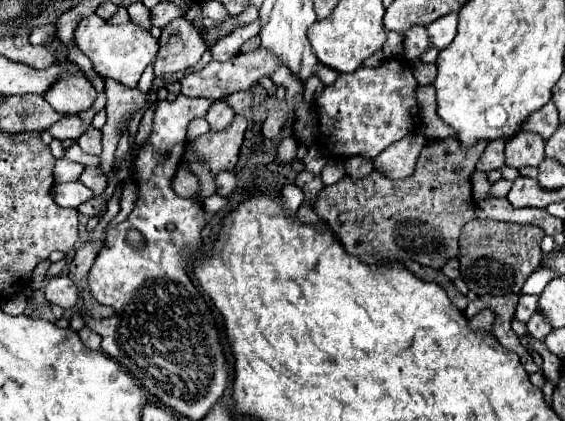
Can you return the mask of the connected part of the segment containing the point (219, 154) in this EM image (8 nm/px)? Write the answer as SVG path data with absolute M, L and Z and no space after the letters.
M237 114L227 128L219 132L209 130L207 134L193 140L193 148L201 156L201 162L209 164L209 168L217 176L223 170L233 170L233 166L237 164L245 130L247 130L247 120Z

